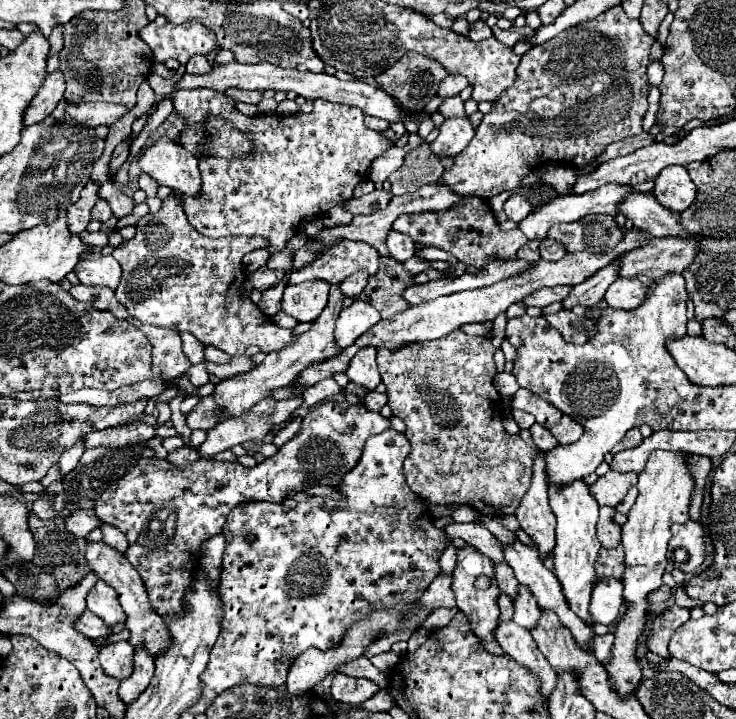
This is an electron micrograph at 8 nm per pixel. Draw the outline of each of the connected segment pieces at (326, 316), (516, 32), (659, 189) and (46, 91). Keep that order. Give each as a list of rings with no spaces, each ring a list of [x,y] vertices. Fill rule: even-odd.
[[[332,285],[330,287],[330,299],[328,299],[328,305],[326,305],[324,313],[320,313],[320,317],[315,319],[312,329],[306,331],[304,337],[300,337],[300,341],[292,341],[292,345],[288,345],[288,349],[282,349],[280,353],[266,355],[266,359],[258,367],[216,383],[214,393],[210,397],[200,399],[200,403],[186,415],[188,427],[208,431],[208,429],[212,429],[212,425],[216,425],[218,419],[226,419],[230,415],[240,415],[240,413],[248,411],[250,407],[254,407],[262,399],[270,397],[276,389],[292,385],[300,377],[300,373],[304,369],[308,369],[310,365],[324,363],[330,357],[334,357],[338,353],[338,349],[332,345],[332,338],[335,338],[336,313],[340,313],[340,309],[342,309],[342,299],[344,299],[344,295],[340,293],[340,289],[336,289],[336,285]]]
[[[526,25],[526,27],[510,27],[508,31],[502,31],[500,27],[492,27],[492,31],[494,31],[494,37],[498,39],[498,41],[502,41],[504,45],[508,45],[508,47],[514,47],[522,37],[526,37],[526,35],[532,35],[532,29]]]
[[[670,165],[656,177],[654,185],[654,197],[660,205],[664,205],[670,211],[682,211],[688,207],[696,197],[696,185],[692,183],[686,167]]]
[[[58,71],[50,73],[40,87],[40,93],[32,99],[32,105],[24,111],[24,125],[34,125],[38,121],[44,121],[58,105],[58,101],[64,97],[64,75]]]

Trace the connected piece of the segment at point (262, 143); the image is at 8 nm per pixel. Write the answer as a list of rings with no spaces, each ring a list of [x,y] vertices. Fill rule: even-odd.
[[[178,89],[176,93],[172,93],[172,101],[174,101],[174,109],[180,115],[184,115],[180,145],[198,159],[200,173],[202,173],[202,189],[198,195],[176,193],[190,225],[206,237],[260,235],[268,241],[268,247],[266,247],[268,253],[282,251],[286,241],[298,233],[300,223],[308,215],[324,215],[328,209],[332,209],[340,201],[352,199],[354,187],[366,179],[372,161],[380,157],[386,149],[394,147],[394,143],[386,135],[366,129],[364,113],[360,113],[360,109],[344,105],[344,103],[316,99],[314,111],[308,115],[306,113],[296,113],[296,115],[272,113],[272,115],[246,117],[234,107],[234,101],[230,97],[226,97],[224,93],[216,93],[214,89]],[[216,117],[224,119],[226,123],[230,123],[234,129],[238,129],[242,135],[246,135],[252,141],[252,153],[248,157],[224,159],[220,155],[202,153],[202,149],[212,139],[212,135],[206,129],[206,123]]]

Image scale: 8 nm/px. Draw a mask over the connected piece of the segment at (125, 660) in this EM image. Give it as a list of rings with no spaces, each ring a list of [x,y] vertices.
[[[128,641],[106,643],[100,647],[98,661],[102,669],[112,677],[128,677],[132,673],[132,645]]]

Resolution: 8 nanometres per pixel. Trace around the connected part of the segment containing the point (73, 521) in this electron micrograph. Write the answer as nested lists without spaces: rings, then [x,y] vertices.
[[[76,509],[64,519],[64,525],[76,537],[86,537],[94,527],[100,527],[100,521],[90,509]]]

